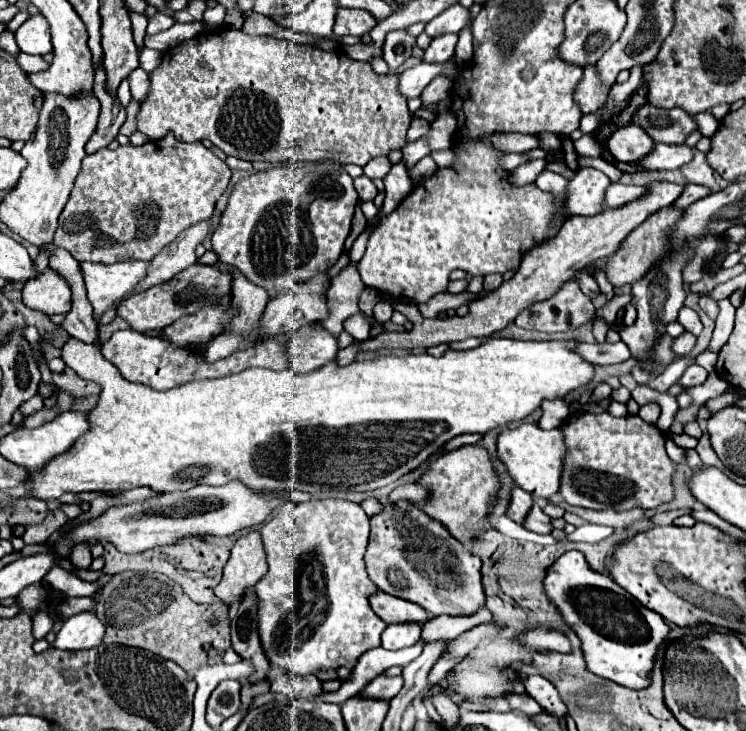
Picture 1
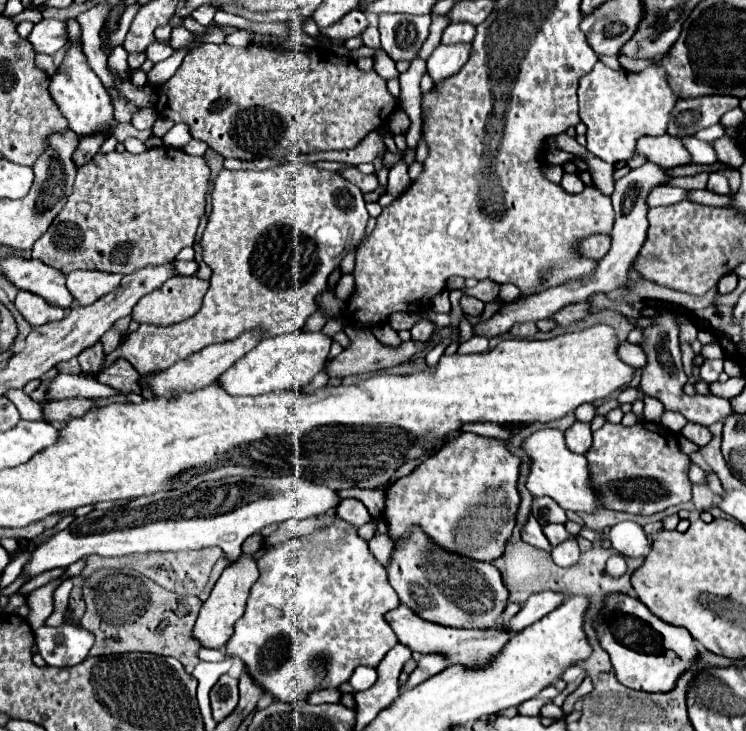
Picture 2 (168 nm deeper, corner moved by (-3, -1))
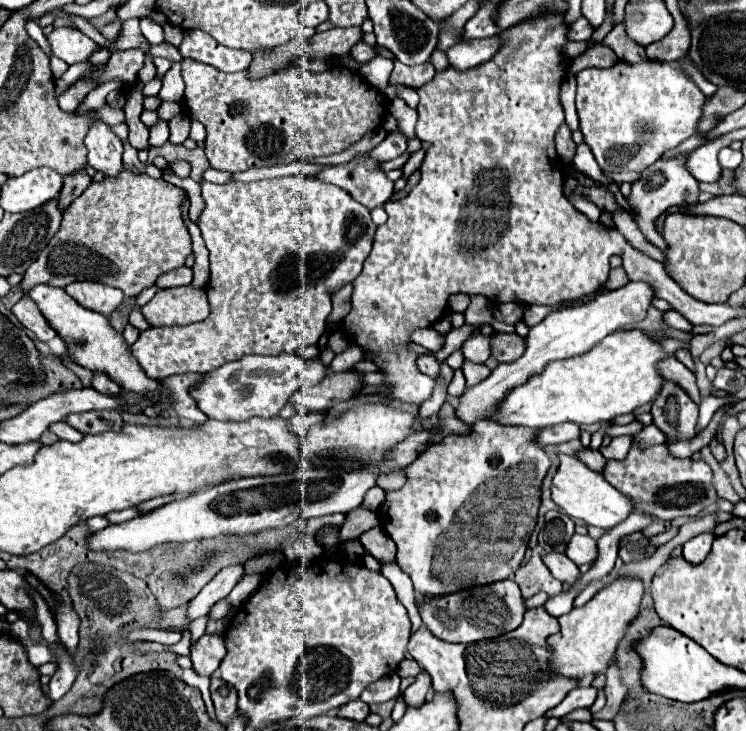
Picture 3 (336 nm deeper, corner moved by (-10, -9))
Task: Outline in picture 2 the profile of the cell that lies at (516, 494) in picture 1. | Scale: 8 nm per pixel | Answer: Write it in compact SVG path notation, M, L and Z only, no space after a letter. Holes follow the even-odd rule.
M532 516L528 518L528 522L526 522L524 528L522 528L522 540L528 542L528 544L532 544L534 548L540 548L540 550L544 550L544 552L552 552L552 546L550 546L550 542L548 542L548 538L544 536L542 526L540 526Z

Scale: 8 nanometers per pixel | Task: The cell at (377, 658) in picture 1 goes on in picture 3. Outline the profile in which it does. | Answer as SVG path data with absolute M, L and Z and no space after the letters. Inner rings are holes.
M396 673L384 676L365 688L361 700L367 704L379 704L400 697L400 683L401 679Z

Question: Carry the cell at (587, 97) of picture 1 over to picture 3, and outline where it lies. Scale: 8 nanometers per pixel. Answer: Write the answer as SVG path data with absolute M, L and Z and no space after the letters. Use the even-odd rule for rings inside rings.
M619 60L611 68L585 68L577 74L577 114L585 144L593 150L593 156L603 172L643 172L665 150L679 146L691 134L701 116L705 94L677 68L675 62L623 62Z

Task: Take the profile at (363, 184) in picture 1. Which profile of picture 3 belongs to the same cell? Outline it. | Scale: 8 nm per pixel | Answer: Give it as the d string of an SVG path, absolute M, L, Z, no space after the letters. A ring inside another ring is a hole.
M347 162L343 166L331 166L319 172L317 178L347 190L369 210L385 204L393 196L393 182L387 180L387 176L379 172L373 162Z

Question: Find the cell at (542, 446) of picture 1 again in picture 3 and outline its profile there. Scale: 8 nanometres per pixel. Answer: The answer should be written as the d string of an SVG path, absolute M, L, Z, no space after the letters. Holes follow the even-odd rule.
M557 454L557 456L559 456L559 468L551 482L551 498L565 514L583 520L589 526L599 526L605 530L617 526L631 514L633 510L631 502L617 488L613 488L599 472L589 470L583 462L579 462L573 456L567 454Z

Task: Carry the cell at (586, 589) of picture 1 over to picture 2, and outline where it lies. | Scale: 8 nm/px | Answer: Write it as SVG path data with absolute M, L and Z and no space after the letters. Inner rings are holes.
M626 594L608 598L606 608L596 620L596 632L602 648L610 654L618 680L632 690L670 692L676 680L688 672L692 662L700 656L700 646L686 628L660 620L638 598Z

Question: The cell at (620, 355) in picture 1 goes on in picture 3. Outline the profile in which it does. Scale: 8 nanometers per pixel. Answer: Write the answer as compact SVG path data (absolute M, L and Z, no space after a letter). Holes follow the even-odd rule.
M667 356L659 362L657 368L659 368L659 372L665 380L679 382L681 388L687 390L689 396L695 400L695 404L699 404L701 396L699 396L699 390L697 390L697 384L695 384L695 374L687 366L683 366L675 356Z

